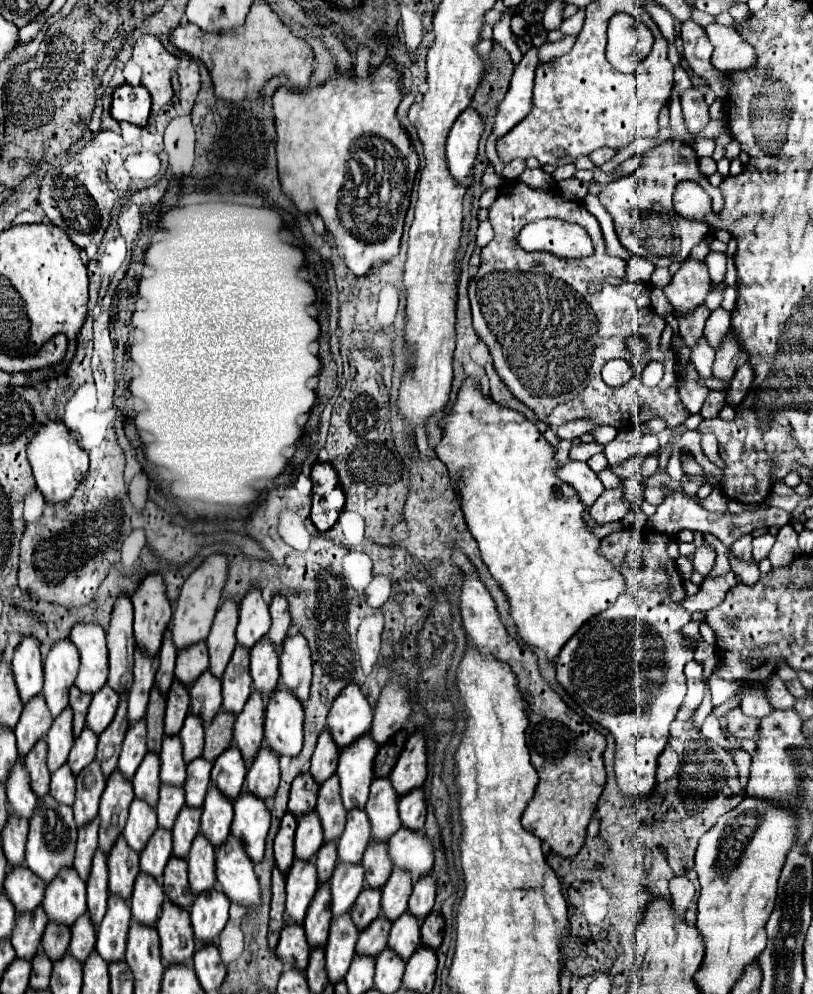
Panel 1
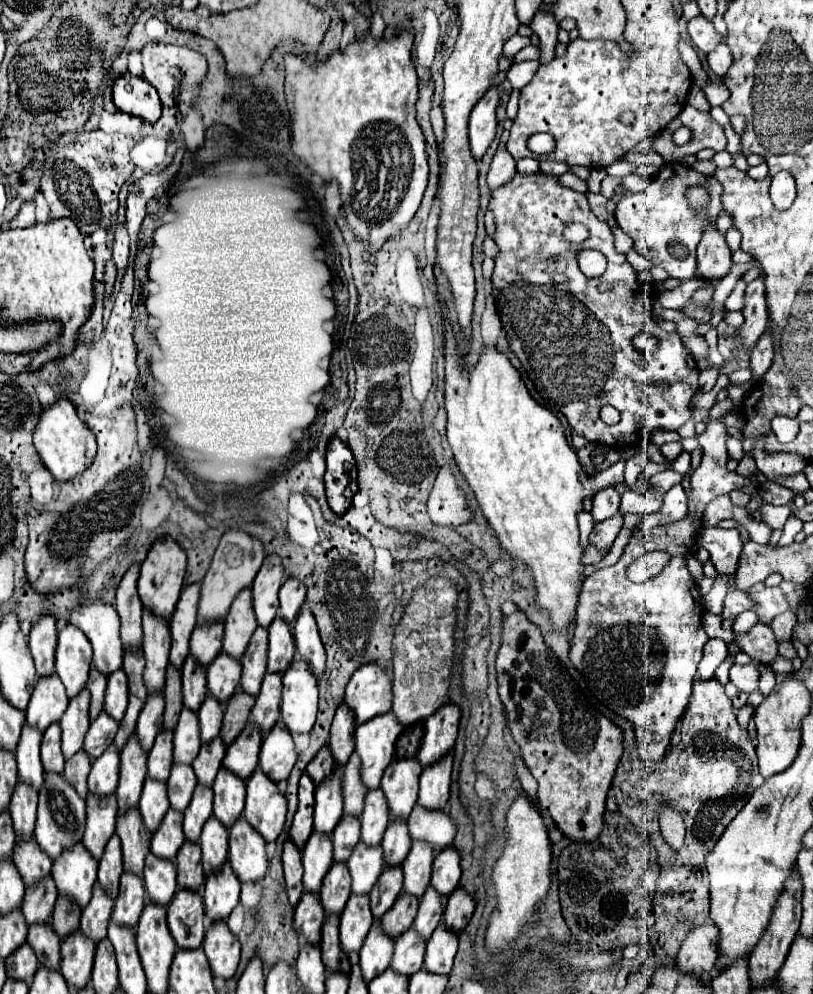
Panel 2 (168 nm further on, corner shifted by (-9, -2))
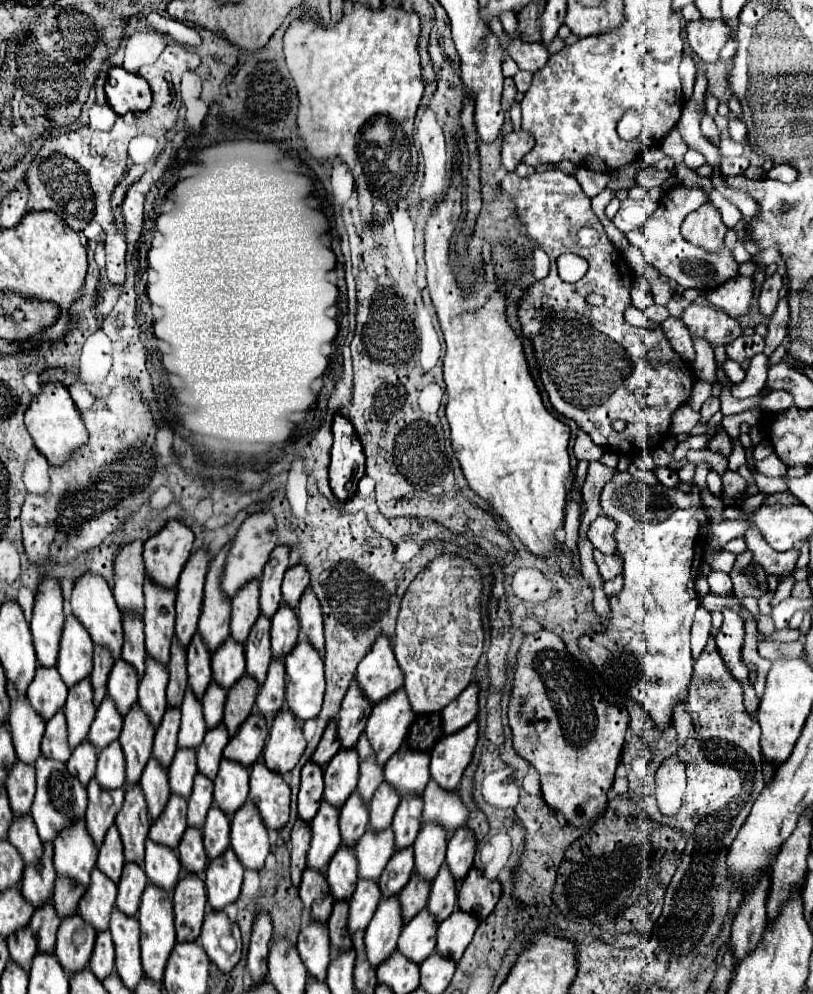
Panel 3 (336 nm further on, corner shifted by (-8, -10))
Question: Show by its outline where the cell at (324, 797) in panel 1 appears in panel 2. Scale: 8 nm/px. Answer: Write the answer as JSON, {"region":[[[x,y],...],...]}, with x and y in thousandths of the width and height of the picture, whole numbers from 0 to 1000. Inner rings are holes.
{"region":[[[434,758],[429,768],[419,778],[419,796],[422,796],[422,818],[442,822],[446,816],[446,804],[451,800],[442,784],[442,762]]]}

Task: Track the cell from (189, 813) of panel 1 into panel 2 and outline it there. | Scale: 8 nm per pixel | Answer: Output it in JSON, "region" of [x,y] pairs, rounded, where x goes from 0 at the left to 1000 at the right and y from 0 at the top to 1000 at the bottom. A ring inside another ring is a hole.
{"region":[[[242,790],[237,804],[225,820],[228,820],[228,824],[225,824],[228,844],[235,848],[242,848],[250,830],[262,820],[262,794]]]}

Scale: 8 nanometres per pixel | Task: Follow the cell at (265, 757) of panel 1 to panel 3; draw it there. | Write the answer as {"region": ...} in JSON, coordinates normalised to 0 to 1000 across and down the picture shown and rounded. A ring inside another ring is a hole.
{"region":[[[347,713],[332,731],[330,745],[325,752],[325,766],[339,778],[359,776],[376,754],[376,743],[371,739],[371,729],[357,715]]]}

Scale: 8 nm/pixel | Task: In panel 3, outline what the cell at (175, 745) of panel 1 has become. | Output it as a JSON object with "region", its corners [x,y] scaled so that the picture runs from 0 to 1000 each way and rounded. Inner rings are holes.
{"region":[[[234,691],[229,693],[229,703],[224,705],[224,729],[219,737],[219,752],[244,752],[253,737],[253,725],[248,719],[248,707],[239,703]]]}

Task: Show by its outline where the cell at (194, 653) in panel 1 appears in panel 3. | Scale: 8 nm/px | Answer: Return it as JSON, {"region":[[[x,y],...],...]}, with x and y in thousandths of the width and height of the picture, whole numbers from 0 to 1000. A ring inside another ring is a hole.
{"region":[[[278,546],[258,566],[251,593],[251,611],[244,625],[244,635],[258,655],[266,655],[283,639],[283,603],[273,603],[273,595],[268,595],[278,554],[283,554],[283,546]]]}

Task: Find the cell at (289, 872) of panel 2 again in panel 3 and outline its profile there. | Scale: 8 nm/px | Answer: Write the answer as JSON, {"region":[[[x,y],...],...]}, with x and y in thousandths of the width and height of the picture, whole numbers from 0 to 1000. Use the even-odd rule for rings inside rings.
{"region":[[[367,824],[359,832],[359,888],[367,892],[376,872],[376,856],[381,854],[381,830]]]}

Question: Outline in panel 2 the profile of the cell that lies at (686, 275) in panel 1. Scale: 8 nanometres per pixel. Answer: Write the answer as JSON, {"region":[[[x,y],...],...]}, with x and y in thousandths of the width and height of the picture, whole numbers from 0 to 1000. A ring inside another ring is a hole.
{"region":[[[870,226],[857,246],[857,281],[884,283],[897,275],[899,251],[879,226]]]}

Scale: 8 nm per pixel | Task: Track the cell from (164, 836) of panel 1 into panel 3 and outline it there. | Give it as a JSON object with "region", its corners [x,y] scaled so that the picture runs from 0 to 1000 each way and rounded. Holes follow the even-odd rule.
{"region":[[[212,800],[199,820],[187,828],[182,842],[192,848],[216,854],[229,836],[229,804]]]}

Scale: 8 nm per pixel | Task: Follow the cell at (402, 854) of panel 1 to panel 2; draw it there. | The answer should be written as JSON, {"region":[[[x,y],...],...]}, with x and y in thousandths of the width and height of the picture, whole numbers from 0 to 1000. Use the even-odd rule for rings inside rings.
{"region":[[[510,810],[503,826],[506,846],[520,846],[533,852],[533,858],[550,854],[560,842],[560,830],[545,816],[520,816],[520,812]]]}

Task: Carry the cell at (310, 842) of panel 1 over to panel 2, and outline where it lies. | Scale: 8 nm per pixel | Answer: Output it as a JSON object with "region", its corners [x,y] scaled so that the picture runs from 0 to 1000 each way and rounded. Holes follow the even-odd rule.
{"region":[[[415,774],[407,784],[397,786],[387,794],[387,818],[385,818],[385,836],[395,840],[407,840],[412,830],[422,820],[422,802],[417,792],[419,776]]]}

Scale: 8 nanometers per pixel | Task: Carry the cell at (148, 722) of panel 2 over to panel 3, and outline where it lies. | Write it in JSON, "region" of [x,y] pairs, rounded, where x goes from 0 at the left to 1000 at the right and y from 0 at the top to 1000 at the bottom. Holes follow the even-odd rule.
{"region":[[[180,663],[180,679],[172,683],[170,693],[170,707],[177,713],[177,717],[185,721],[187,729],[194,731],[199,725],[199,719],[204,717],[204,671],[194,671],[189,663]]]}

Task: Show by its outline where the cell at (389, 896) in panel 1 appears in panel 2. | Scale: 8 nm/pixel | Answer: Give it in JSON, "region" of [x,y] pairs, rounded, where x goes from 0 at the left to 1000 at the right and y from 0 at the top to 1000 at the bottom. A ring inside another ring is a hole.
{"region":[[[508,848],[501,864],[496,866],[496,898],[508,902],[520,902],[528,892],[533,870],[533,854],[525,848]]]}

